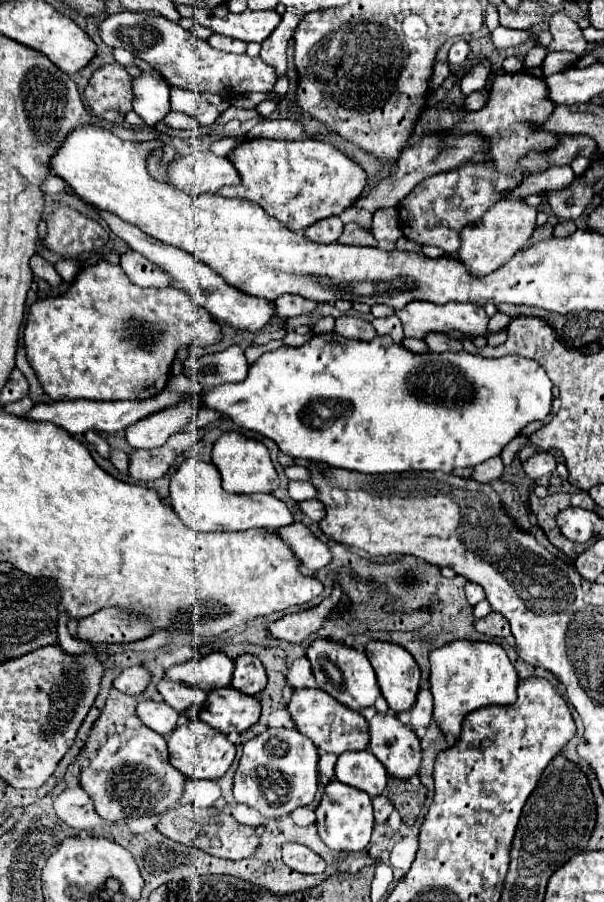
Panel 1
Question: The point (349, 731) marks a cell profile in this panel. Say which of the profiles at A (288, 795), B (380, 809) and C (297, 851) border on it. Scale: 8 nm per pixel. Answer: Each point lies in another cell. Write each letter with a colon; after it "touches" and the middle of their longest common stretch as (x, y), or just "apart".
A: touches (307, 737)
B: apart
C: apart

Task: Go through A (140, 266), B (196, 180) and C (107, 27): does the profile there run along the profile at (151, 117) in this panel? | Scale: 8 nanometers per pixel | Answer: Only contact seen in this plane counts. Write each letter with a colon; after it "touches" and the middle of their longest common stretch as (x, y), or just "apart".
A: apart
B: apart
C: touches (164, 79)

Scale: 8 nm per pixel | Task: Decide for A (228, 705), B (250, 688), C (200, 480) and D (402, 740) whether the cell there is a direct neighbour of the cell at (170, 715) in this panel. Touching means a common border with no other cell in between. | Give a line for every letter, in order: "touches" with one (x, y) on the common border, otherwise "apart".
A: apart
B: apart
C: apart
D: apart

